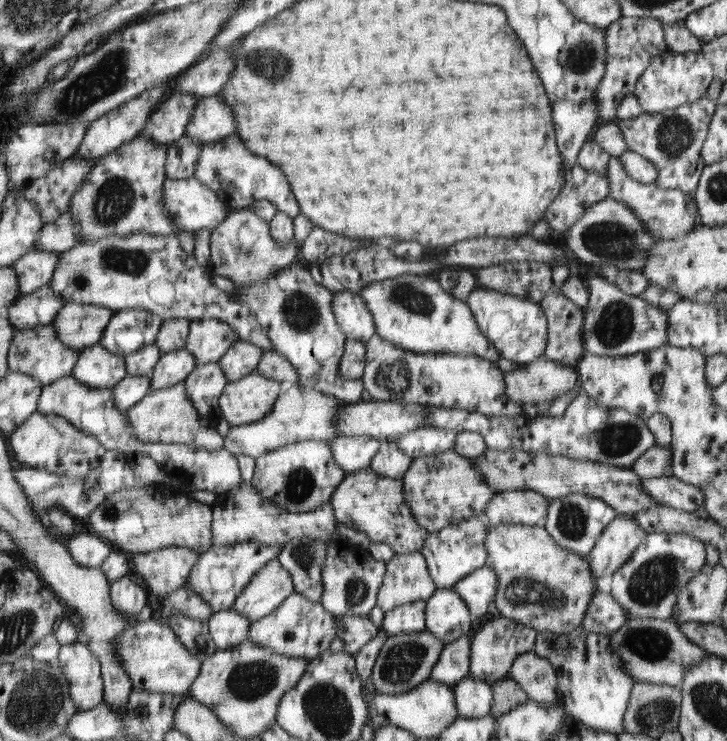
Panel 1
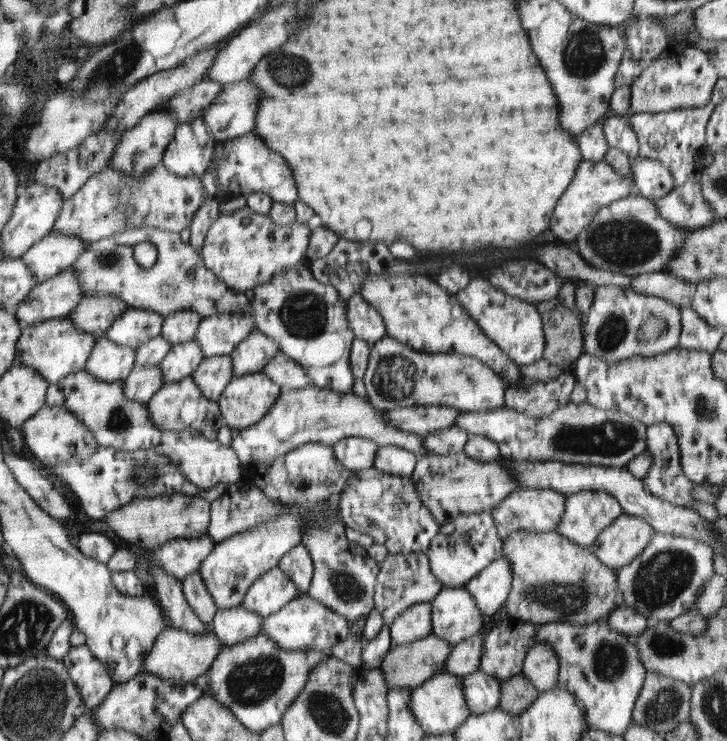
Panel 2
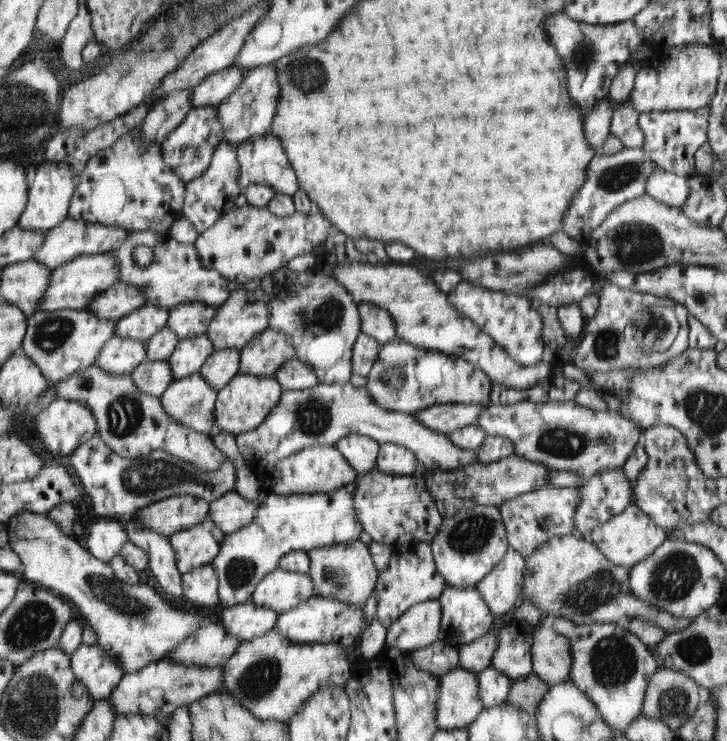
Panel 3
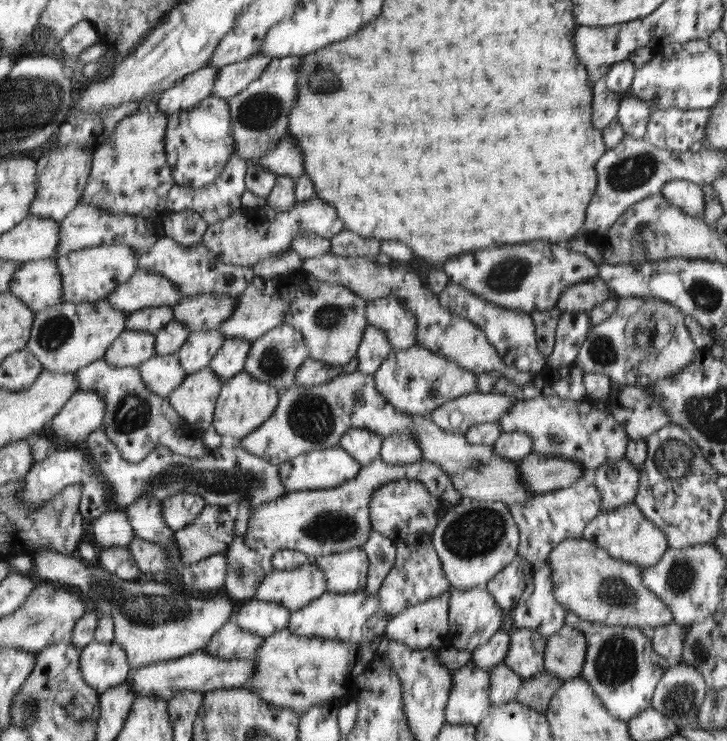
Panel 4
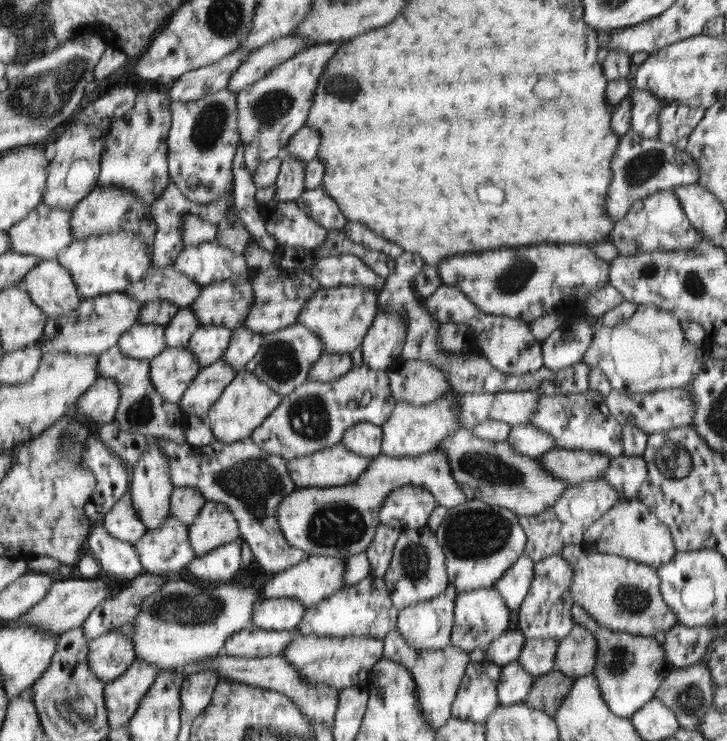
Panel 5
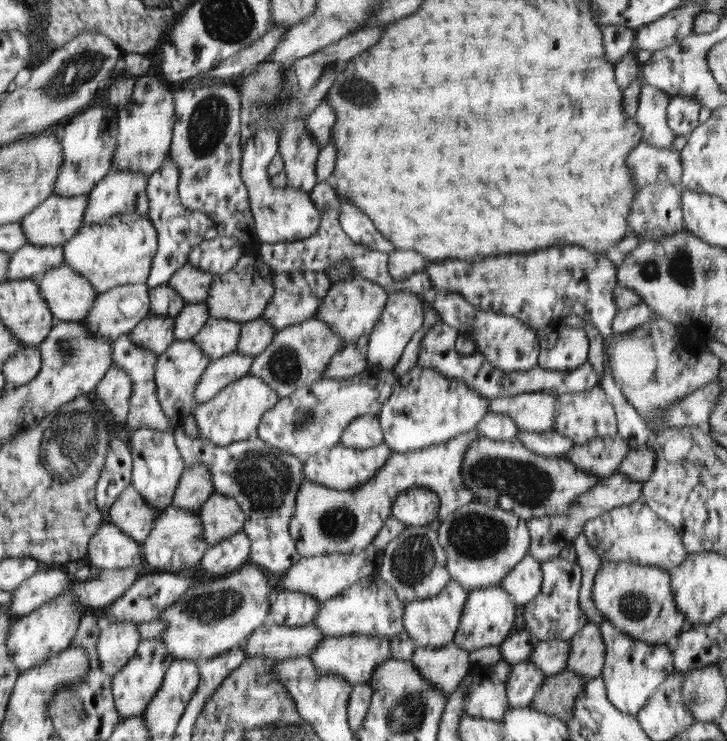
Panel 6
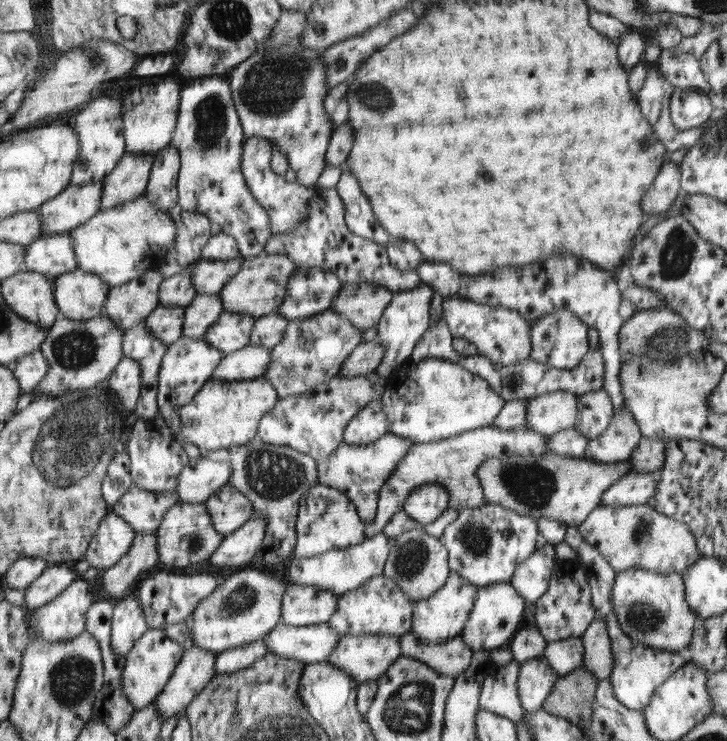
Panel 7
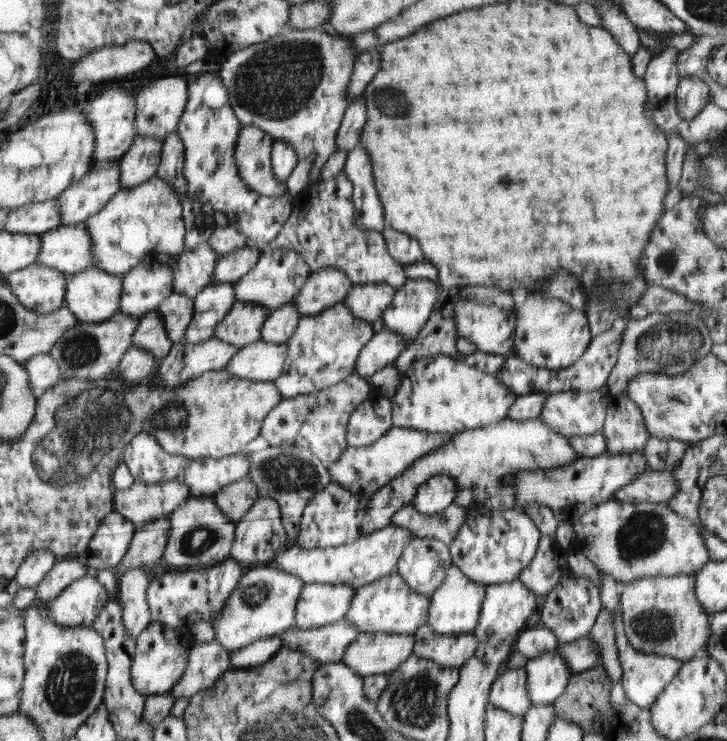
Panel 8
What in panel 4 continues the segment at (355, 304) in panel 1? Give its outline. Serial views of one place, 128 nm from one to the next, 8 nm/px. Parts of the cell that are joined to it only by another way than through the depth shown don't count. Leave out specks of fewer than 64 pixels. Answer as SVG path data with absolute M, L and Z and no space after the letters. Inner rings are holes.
M396 296L369 301L366 315L368 325L381 328L394 347L408 350L409 346L417 344L417 318Z

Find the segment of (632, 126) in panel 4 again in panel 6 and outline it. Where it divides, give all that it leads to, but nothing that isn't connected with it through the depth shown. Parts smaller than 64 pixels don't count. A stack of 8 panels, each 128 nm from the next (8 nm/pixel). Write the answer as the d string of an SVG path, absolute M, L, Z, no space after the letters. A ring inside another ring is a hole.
M644 84L641 87L635 119L642 127L643 140L650 146L674 149L676 135L667 123L667 106L670 96L663 90Z

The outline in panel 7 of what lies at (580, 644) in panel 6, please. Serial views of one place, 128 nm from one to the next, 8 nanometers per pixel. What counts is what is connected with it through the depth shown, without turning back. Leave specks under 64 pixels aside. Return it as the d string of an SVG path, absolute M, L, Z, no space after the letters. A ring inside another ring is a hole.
M598 614L581 636L584 646L583 667L599 680L609 679L614 667L612 646L608 636L606 621Z

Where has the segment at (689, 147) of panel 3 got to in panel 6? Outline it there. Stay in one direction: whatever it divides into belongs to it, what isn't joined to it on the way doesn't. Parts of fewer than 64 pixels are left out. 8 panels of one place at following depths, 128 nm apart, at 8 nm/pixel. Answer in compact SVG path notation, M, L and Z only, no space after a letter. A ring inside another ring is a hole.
M673 96L667 106L667 123L676 136L687 137L708 120L711 111L695 97Z

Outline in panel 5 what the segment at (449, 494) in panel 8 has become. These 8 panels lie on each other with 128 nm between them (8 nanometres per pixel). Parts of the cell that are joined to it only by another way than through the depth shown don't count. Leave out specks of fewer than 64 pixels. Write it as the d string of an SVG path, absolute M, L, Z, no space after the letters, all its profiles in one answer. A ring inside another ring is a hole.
M406 485L393 490L382 504L380 524L394 528L420 529L427 526L428 518L438 502L425 487Z

